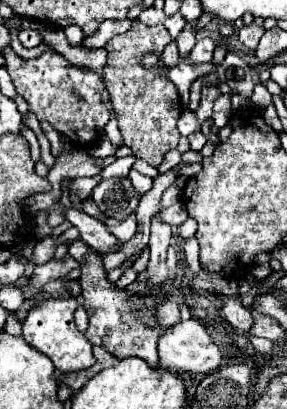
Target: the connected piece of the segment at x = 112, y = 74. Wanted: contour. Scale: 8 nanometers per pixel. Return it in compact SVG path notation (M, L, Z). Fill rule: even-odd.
M136 19L130 31L112 37L104 47L108 51L104 83L112 97L112 107L118 119L122 139L136 157L144 159L152 167L158 167L164 161L164 153L178 145L180 133L176 129L176 121L180 117L180 95L174 83L144 69L140 59L148 51L162 51L170 41L172 37L162 25L146 27Z

